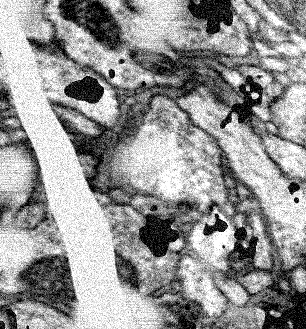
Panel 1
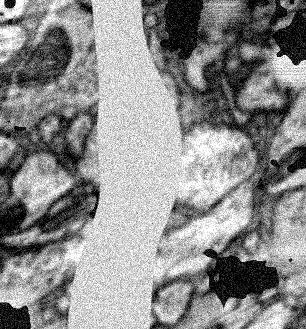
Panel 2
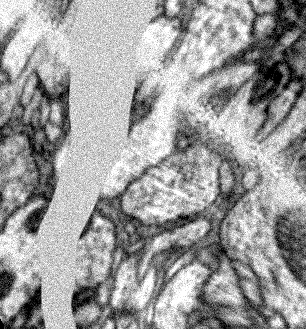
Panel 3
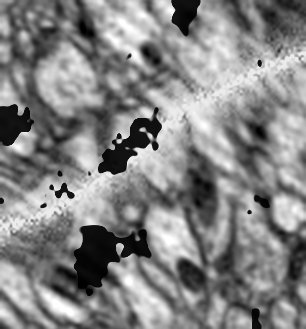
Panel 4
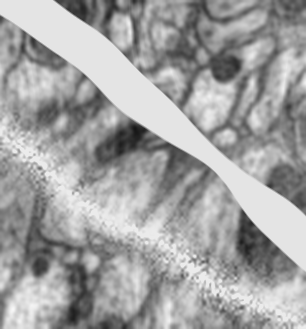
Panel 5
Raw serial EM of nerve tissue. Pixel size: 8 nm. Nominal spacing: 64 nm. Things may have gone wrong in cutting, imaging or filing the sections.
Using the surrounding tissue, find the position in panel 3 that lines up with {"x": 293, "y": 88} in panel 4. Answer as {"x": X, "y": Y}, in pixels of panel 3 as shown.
{"x": 19, "y": 84}

